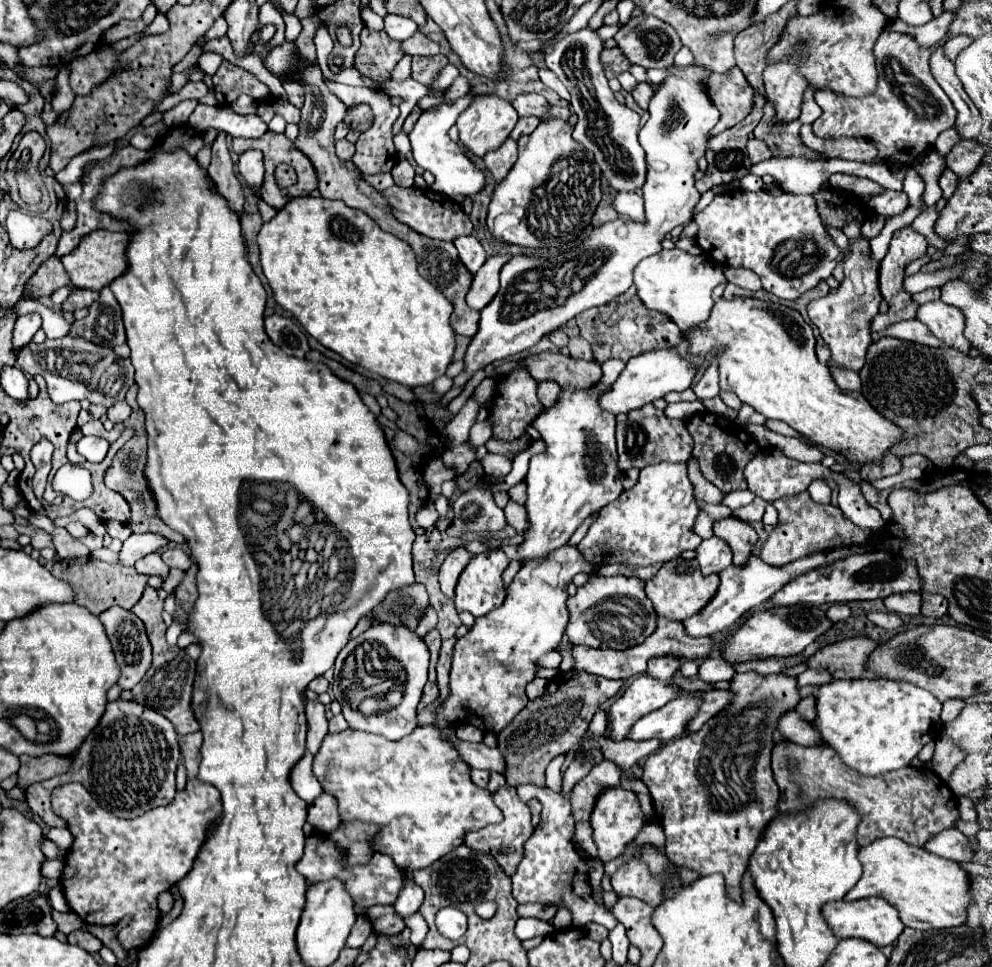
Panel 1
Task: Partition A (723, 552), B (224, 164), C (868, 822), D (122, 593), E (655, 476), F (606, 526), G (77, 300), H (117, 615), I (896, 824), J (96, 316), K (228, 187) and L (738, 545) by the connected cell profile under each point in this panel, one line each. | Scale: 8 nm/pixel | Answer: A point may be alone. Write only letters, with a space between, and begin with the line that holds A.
A
B K
C I
D
E F
G
H
J
L

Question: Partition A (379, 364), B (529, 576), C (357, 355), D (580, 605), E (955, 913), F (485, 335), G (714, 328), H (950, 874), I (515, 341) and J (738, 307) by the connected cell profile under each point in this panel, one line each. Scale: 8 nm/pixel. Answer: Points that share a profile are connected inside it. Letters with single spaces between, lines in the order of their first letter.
A C
B
D
E H
F I
G J

